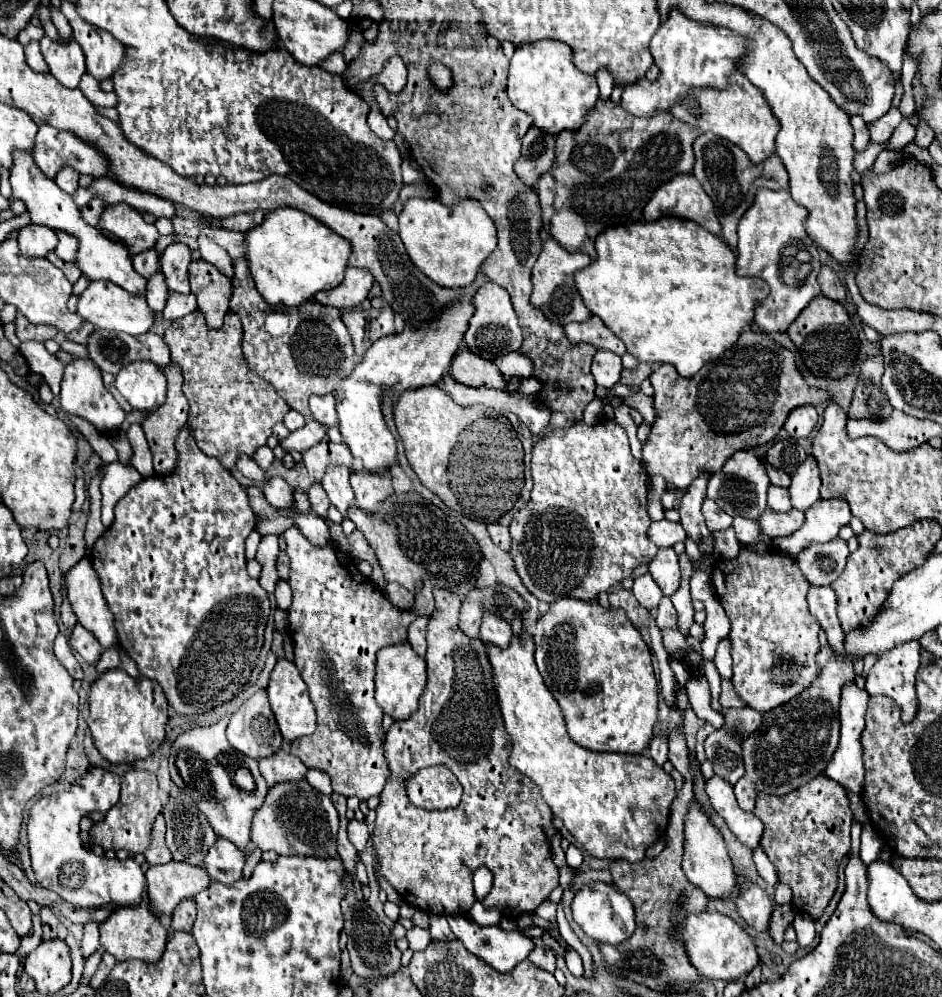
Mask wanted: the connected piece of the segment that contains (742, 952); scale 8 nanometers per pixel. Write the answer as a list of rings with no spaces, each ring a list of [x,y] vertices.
[[[708,911],[690,913],[682,919],[678,927],[680,927],[678,939],[682,939],[690,963],[694,965],[698,975],[706,979],[736,981],[758,965],[756,945],[750,939],[750,935],[736,921],[732,921],[722,913],[708,913]]]

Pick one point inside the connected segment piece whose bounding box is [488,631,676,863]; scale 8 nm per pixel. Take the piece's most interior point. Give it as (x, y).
(615, 804)

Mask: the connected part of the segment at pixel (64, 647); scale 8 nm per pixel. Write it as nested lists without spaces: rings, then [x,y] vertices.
[[[60,633],[60,635],[56,637],[56,641],[54,641],[54,653],[56,653],[58,661],[68,669],[68,673],[70,673],[74,679],[82,679],[82,669],[80,669],[76,657],[72,655],[72,651],[70,651],[70,647],[68,647],[68,639],[66,639],[62,633]]]

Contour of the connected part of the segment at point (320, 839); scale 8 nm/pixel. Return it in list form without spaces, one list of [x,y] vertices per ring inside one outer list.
[[[306,779],[294,783],[278,783],[268,789],[264,803],[256,809],[250,827],[252,847],[276,851],[278,855],[332,857],[336,855],[338,813],[328,795],[316,791]]]

